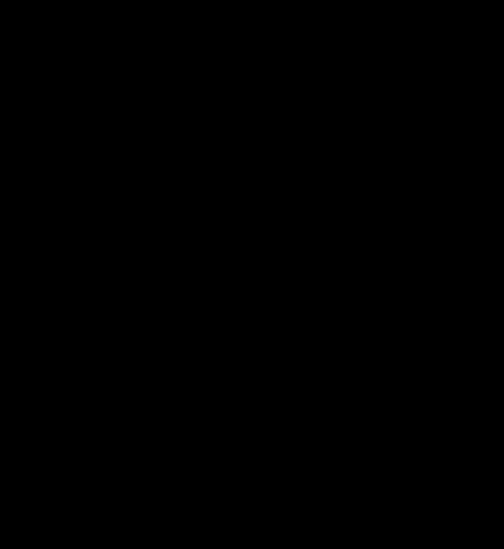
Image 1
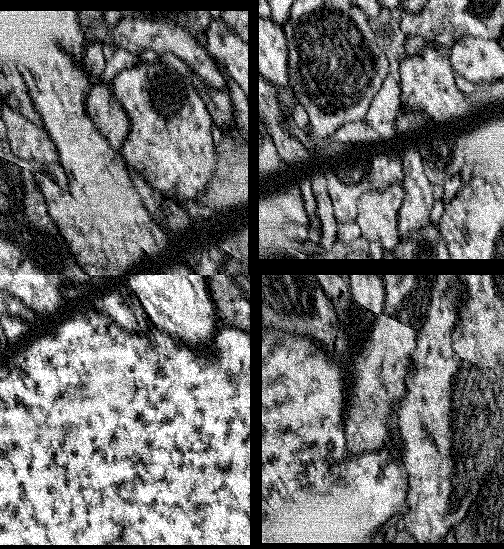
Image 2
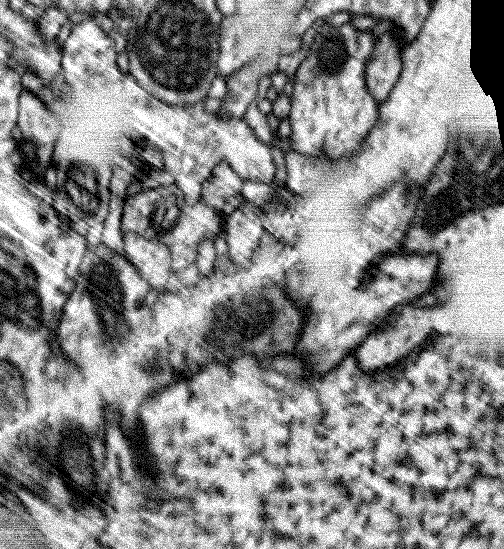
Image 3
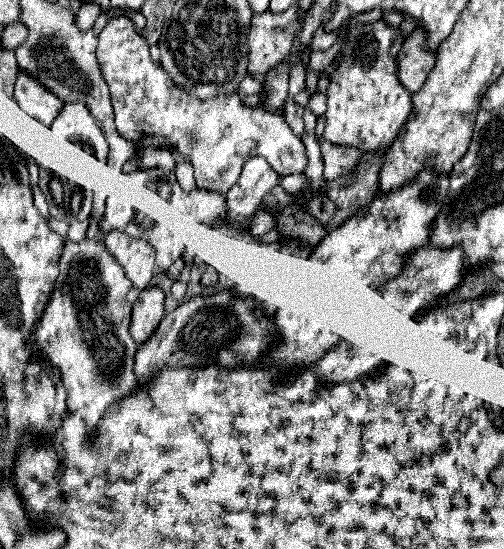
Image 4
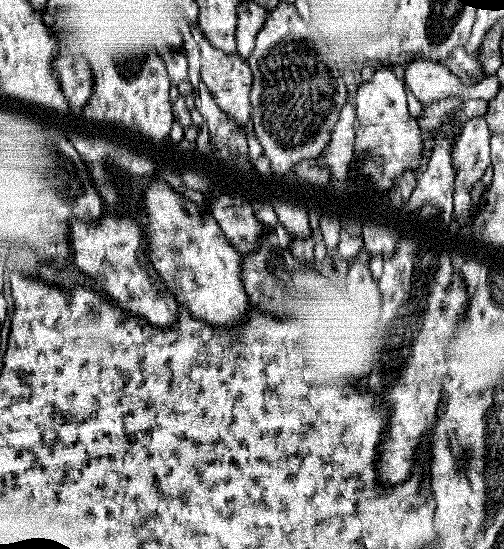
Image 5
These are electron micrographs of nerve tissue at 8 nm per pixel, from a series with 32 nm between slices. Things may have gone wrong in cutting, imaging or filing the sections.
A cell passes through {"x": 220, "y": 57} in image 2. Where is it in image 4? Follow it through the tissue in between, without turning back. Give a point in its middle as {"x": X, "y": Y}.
{"x": 271, "y": 35}

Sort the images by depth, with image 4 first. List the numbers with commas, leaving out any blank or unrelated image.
4, 3, 5, 2

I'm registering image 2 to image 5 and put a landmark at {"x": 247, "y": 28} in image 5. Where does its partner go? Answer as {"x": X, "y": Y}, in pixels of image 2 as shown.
{"x": 282, "y": 0}

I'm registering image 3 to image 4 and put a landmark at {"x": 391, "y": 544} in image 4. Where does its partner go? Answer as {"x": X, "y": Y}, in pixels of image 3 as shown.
{"x": 427, "y": 535}

